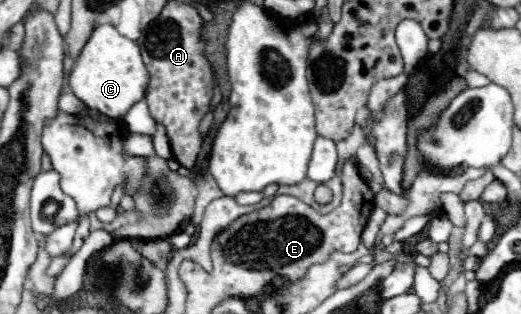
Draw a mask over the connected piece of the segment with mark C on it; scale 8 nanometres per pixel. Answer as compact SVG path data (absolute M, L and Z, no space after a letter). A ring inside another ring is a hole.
M100 24L94 28L68 80L68 88L88 108L96 108L98 112L102 112L112 120L122 120L130 110L130 106L144 98L146 84L148 84L148 70L142 62L138 44L122 36L112 24Z

